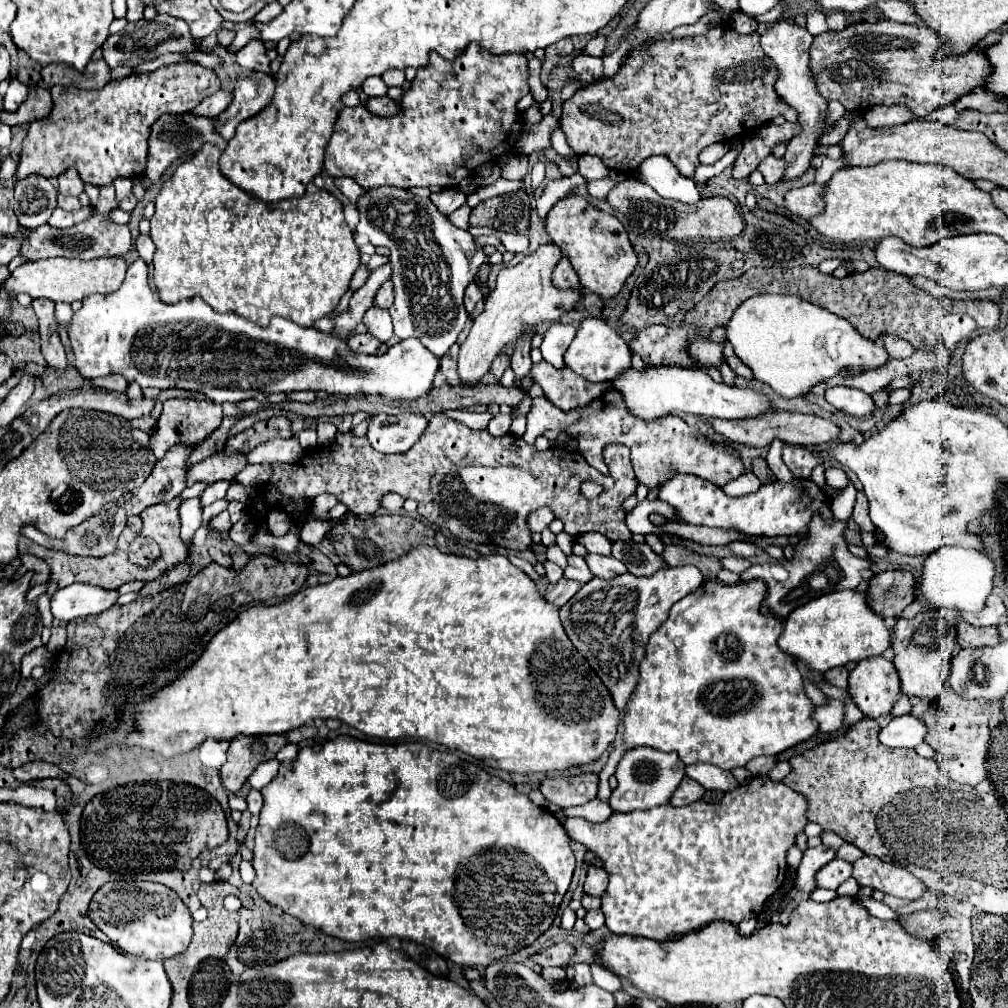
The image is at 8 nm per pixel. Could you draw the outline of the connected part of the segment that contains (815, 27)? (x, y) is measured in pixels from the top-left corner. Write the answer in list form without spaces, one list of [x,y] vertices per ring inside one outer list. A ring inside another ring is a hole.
[[[810,10],[806,14],[806,28],[812,36],[818,36],[820,32],[828,30],[828,24],[826,24],[826,16],[820,12],[820,10]]]

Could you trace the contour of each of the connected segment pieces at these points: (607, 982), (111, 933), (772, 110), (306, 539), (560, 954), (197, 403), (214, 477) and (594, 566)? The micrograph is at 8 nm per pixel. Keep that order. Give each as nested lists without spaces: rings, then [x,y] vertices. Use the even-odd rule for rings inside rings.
[[[592,964],[592,976],[594,976],[594,984],[598,984],[600,988],[604,988],[608,992],[622,990],[622,980],[610,968],[606,968],[602,964]]]
[[[108,882],[92,898],[90,920],[126,954],[146,960],[168,960],[182,954],[192,940],[192,916],[178,894],[156,882]]]
[[[730,20],[728,22],[722,22],[718,28],[710,28],[706,34],[700,34],[700,36],[688,36],[688,38],[674,38],[674,40],[656,40],[656,42],[650,42],[646,46],[640,46],[634,54],[630,52],[622,64],[620,64],[620,70],[614,74],[614,76],[602,76],[598,78],[596,82],[592,82],[590,86],[586,88],[580,88],[570,100],[564,102],[564,108],[562,108],[562,120],[560,120],[560,128],[562,132],[566,134],[566,142],[568,146],[578,154],[578,156],[584,156],[584,154],[590,154],[590,156],[598,156],[610,170],[616,170],[620,174],[632,174],[640,168],[640,164],[650,158],[650,156],[666,156],[670,158],[670,162],[684,174],[684,176],[692,176],[696,166],[700,164],[698,162],[698,154],[700,150],[704,150],[706,146],[714,144],[714,142],[732,142],[736,138],[742,138],[746,136],[750,130],[756,130],[756,128],[762,128],[766,126],[768,122],[772,122],[776,116],[784,116],[788,122],[796,122],[796,110],[792,106],[788,106],[776,92],[774,84],[778,80],[778,74],[776,74],[776,64],[762,52],[760,48],[760,34],[758,32],[752,32],[752,34],[740,34],[736,32],[732,26],[730,26]]]
[[[312,520],[312,522],[306,522],[306,524],[302,526],[300,540],[302,540],[304,544],[314,546],[314,544],[318,544],[318,542],[324,538],[326,530],[330,530],[330,528],[332,528],[332,522],[330,522],[330,520],[326,520],[326,522],[322,522],[322,520]]]
[[[558,942],[558,944],[552,944],[548,950],[540,952],[540,954],[534,954],[532,960],[540,966],[560,966],[560,968],[566,968],[570,958],[574,956],[576,948],[568,942]]]
[[[182,398],[182,400],[168,400],[164,402],[164,410],[158,418],[154,434],[150,434],[150,450],[156,458],[162,458],[172,446],[184,444],[184,446],[196,446],[204,438],[208,438],[222,422],[222,406],[210,400],[194,400],[194,398]]]
[[[222,452],[212,454],[210,458],[194,464],[188,470],[186,482],[188,482],[188,486],[192,486],[196,482],[214,484],[218,480],[232,480],[244,466],[246,466],[246,456],[244,454],[234,454],[234,456],[226,456]]]
[[[588,554],[588,556],[586,556],[586,562],[588,562],[588,566],[590,566],[590,570],[592,570],[592,574],[594,574],[596,578],[610,580],[610,578],[620,576],[620,574],[626,572],[626,566],[624,566],[620,560],[612,558],[612,556]]]

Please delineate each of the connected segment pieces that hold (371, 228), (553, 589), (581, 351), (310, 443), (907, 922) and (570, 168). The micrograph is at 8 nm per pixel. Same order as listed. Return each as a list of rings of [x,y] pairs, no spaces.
[[[376,186],[366,190],[358,198],[358,212],[360,222],[354,228],[358,234],[366,234],[372,246],[386,246],[390,248],[390,262],[392,262],[392,282],[396,286],[396,300],[390,308],[394,334],[398,338],[418,338],[432,354],[438,358],[444,356],[450,346],[456,342],[458,334],[462,332],[468,314],[464,310],[464,290],[476,276],[480,264],[486,262],[486,254],[482,248],[476,248],[474,238],[470,232],[456,228],[450,224],[448,216],[442,214],[430,198],[420,198],[410,190],[398,186]]]
[[[562,578],[560,582],[556,584],[548,584],[548,590],[544,594],[544,598],[556,606],[564,606],[578,590],[582,588],[580,582],[574,582],[574,580],[568,580],[568,578]]]
[[[598,318],[582,320],[576,338],[572,340],[572,344],[564,354],[566,366],[588,382],[610,382],[618,378],[624,370],[630,368],[630,358],[632,358],[630,346],[604,320]]]
[[[302,430],[302,432],[298,434],[298,442],[300,442],[300,446],[302,446],[304,450],[316,448],[316,432],[314,432],[314,430]]]
[[[920,910],[908,916],[900,916],[898,922],[908,934],[924,940],[934,940],[942,932],[942,914],[938,910]]]
[[[548,148],[544,154],[546,154],[548,160],[552,160],[552,162],[556,162],[556,164],[560,166],[560,172],[562,172],[564,176],[572,176],[572,174],[578,172],[578,156],[574,156],[574,158],[562,158],[562,156],[556,154],[552,148]]]

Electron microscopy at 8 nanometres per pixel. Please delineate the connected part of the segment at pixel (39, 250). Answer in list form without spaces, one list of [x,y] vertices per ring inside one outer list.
[[[112,184],[100,186],[100,198],[92,206],[92,216],[88,220],[84,220],[72,228],[66,228],[66,230],[58,230],[48,224],[32,230],[30,234],[26,234],[20,254],[28,260],[42,260],[42,258],[54,258],[54,256],[80,258],[80,260],[92,260],[92,258],[100,258],[100,256],[124,256],[132,248],[132,236],[130,236],[128,226],[110,222],[108,216],[114,208],[118,208],[114,186]]]

